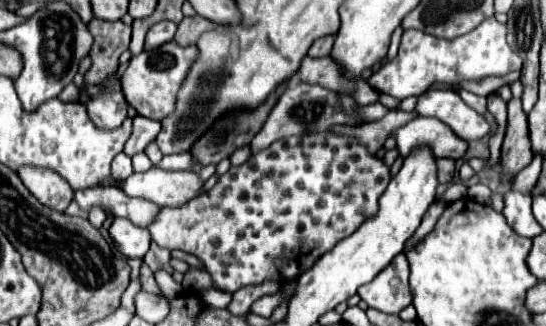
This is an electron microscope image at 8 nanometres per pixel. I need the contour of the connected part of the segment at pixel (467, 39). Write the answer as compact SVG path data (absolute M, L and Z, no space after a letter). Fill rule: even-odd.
M495 17L485 19L477 29L455 37L439 39L417 29L405 29L399 45L399 55L385 63L379 71L369 77L369 85L387 93L395 99L405 99L413 95L423 95L431 85L459 85L463 81L481 81L485 77L503 77L511 71L521 69L523 59L507 43L507 25L499 23Z

